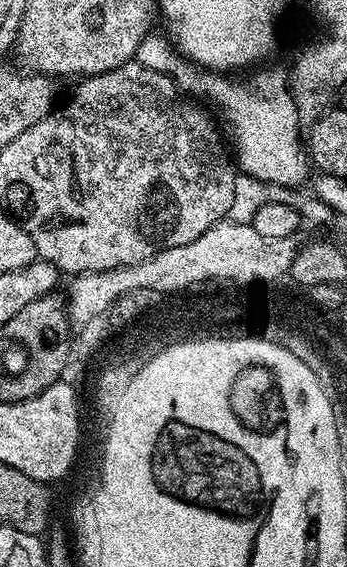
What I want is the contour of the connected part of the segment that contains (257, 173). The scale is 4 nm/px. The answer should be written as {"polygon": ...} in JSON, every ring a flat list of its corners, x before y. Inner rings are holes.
{"polygon":[[147,34,141,45,137,45,134,62,145,65,149,69,157,69,157,73,165,73,174,79,184,92,200,91,204,95,202,98,216,112,219,110,223,114,223,119,231,130,231,139,235,142,234,154,237,156,242,174,252,175,254,179,260,179,275,189,302,188,299,186,306,181,307,174,313,171,313,164,309,158,308,148,305,146,304,136,303,139,299,136,300,117,295,112,288,72,286,75,279,67,263,65,252,70,246,77,232,77,227,73,201,73,200,68,176,51,174,43,166,34,155,34]]}

